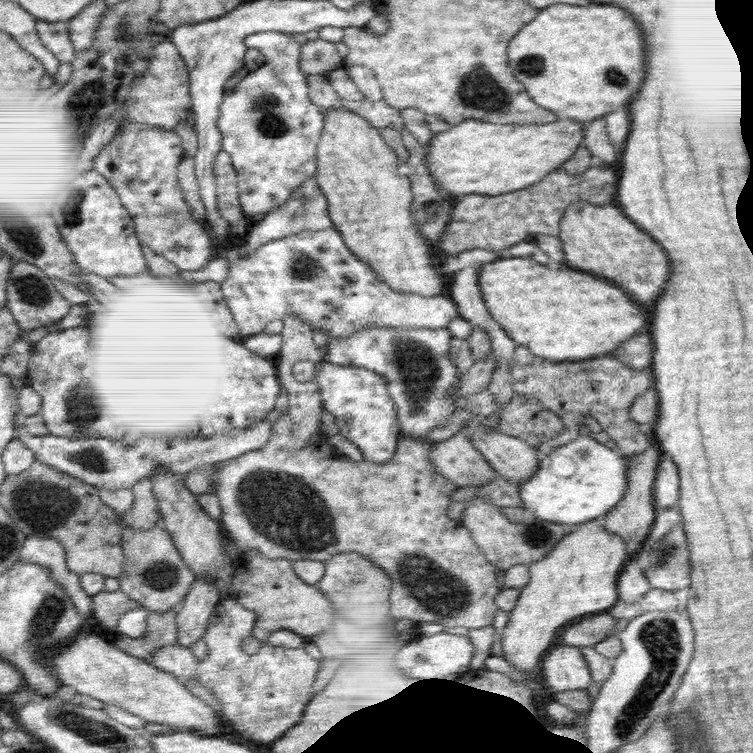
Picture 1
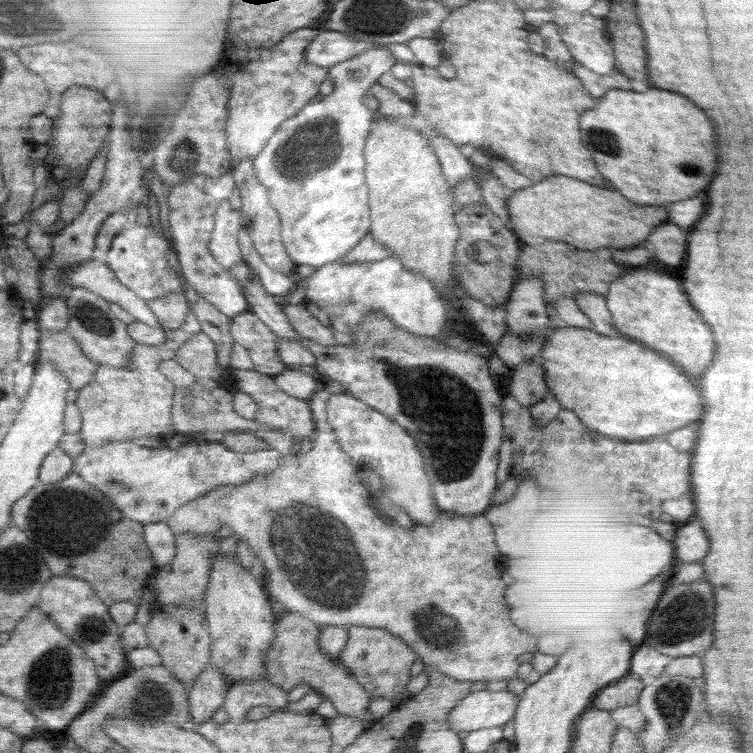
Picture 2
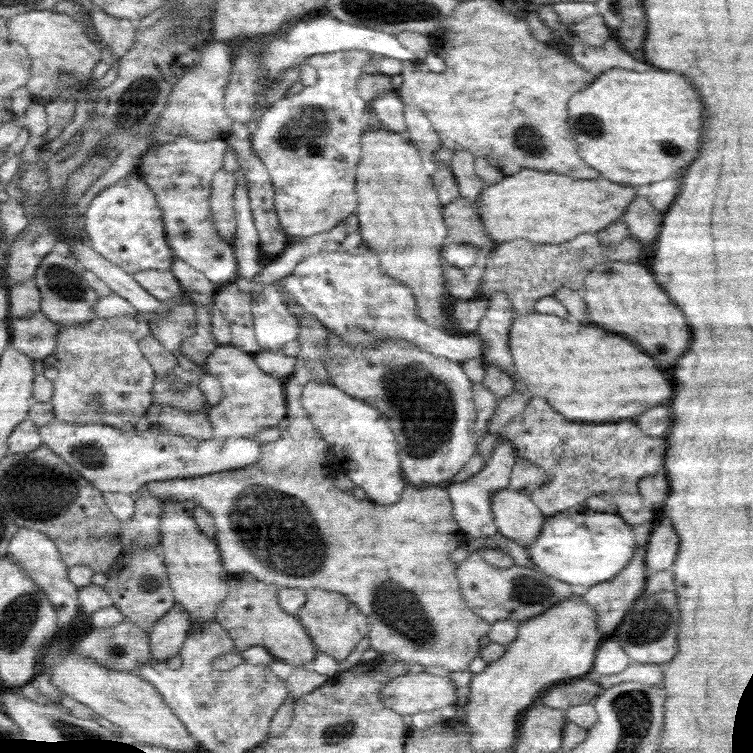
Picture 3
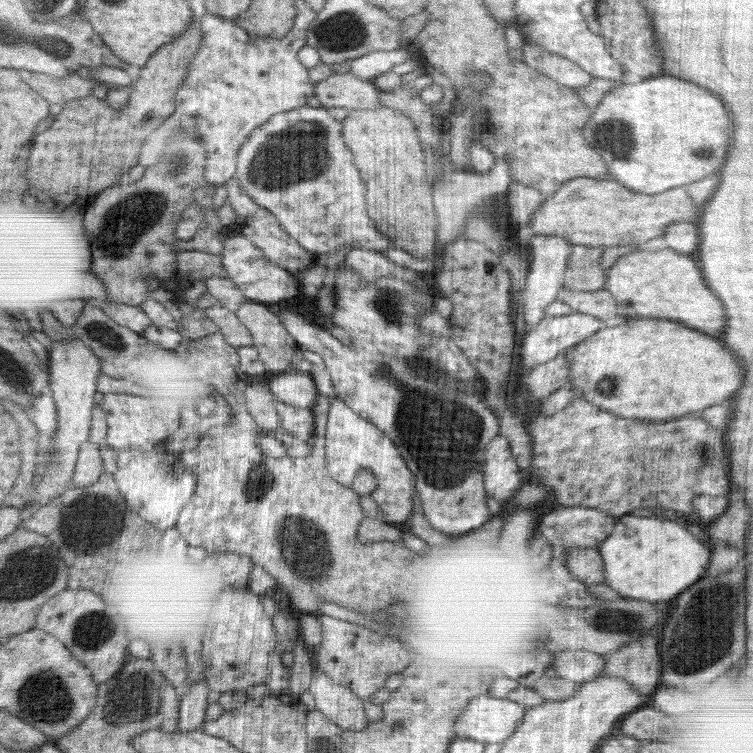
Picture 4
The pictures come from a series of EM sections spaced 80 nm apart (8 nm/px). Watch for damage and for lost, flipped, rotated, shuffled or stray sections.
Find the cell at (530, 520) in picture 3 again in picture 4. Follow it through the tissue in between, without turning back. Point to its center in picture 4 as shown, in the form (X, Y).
(585, 565)

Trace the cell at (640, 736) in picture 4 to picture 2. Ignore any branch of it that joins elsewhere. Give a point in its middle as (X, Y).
(626, 692)

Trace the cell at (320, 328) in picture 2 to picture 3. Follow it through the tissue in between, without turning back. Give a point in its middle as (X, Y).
(283, 519)

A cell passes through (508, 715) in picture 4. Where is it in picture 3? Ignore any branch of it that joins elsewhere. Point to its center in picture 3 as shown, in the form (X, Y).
(414, 694)

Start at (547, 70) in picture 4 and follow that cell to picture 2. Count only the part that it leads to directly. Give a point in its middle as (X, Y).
(557, 52)

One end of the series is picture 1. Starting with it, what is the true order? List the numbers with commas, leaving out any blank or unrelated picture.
1, 3, 2, 4

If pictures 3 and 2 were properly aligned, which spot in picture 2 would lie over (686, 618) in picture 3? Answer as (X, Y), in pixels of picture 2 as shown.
(715, 612)

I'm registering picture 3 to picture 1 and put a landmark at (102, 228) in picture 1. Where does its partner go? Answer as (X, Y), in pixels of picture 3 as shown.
(134, 226)

